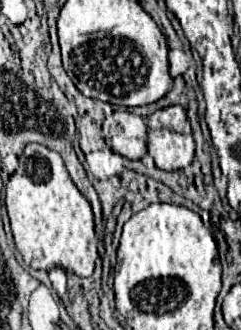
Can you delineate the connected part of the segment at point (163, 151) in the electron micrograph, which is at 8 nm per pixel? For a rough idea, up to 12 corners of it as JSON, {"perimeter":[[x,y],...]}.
{"perimeter":[[180,105],[148,117],[148,155],[164,171],[192,163]]}

